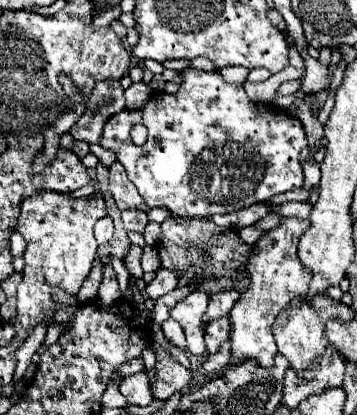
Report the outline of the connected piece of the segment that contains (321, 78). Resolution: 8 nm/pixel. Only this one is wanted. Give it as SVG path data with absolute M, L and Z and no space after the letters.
M295 43L297 45L297 49L299 49L299 53L301 53L301 57L305 59L305 65L307 65L307 69L305 69L305 75L301 77L301 87L299 87L299 91L305 91L305 93L317 93L317 91L321 91L321 89L329 89L329 81L327 81L327 67L321 67L319 63L317 63L317 59L311 59L309 55L307 55L307 43L303 45L299 45L299 43Z

